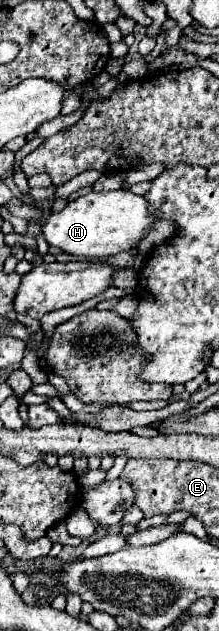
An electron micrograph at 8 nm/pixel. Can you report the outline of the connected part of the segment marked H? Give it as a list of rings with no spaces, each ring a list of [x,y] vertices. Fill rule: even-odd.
[[[127,189],[87,193],[75,201],[69,201],[63,211],[51,213],[41,223],[41,233],[51,247],[59,247],[71,255],[83,257],[107,257],[133,249],[145,231],[155,223],[149,217],[147,201],[141,195],[133,195]]]

